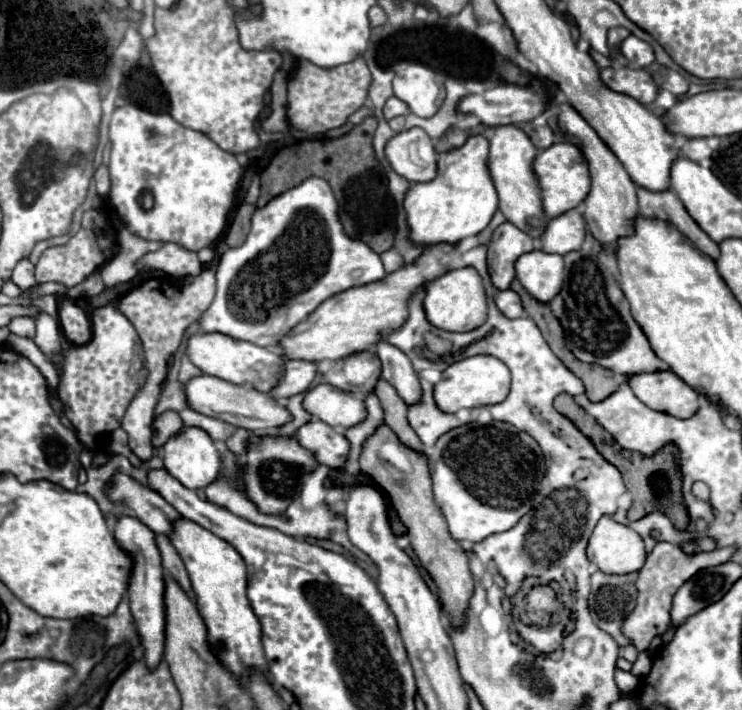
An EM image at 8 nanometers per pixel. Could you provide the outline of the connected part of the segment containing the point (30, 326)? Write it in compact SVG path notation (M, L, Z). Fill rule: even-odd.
M14 317L10 323L8 323L8 329L10 333L16 333L20 337L34 337L36 333L36 327L34 327L34 319L32 317Z

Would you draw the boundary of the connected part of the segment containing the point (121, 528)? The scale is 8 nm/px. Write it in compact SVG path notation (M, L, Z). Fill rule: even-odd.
M122 515L114 523L114 537L120 543L120 547L134 557L134 571L130 575L130 585L128 585L130 609L136 621L140 643L144 647L144 665L150 671L154 671L164 657L164 629L166 629L166 611L164 611L166 583L164 583L164 569L162 569L160 549L156 543L156 533L148 529L138 517Z

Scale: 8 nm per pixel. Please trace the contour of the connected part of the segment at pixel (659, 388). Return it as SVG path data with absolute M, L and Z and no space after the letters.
M672 371L638 373L628 377L634 395L654 411L662 411L680 419L690 417L698 405L698 393Z

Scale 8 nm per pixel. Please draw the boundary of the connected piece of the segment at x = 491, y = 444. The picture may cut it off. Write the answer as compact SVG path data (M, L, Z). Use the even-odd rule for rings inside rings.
M492 421L484 427L456 427L454 431L448 431L446 435L442 435L442 439L438 439L438 443L434 443L432 451L428 453L428 465L432 475L434 499L448 523L450 535L456 541L470 543L478 543L492 533L512 529L532 509L532 499L538 493L540 479L544 479L546 471L544 455L538 443L528 433L500 421Z

